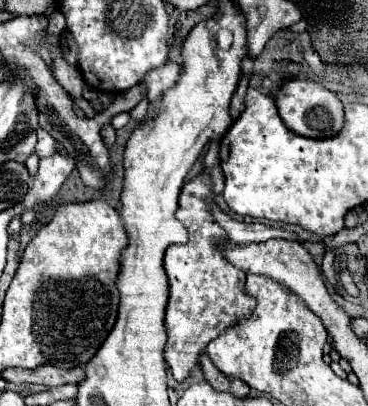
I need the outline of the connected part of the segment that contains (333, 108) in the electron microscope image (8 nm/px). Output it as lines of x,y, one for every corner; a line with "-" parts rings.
293,79
293,81
285,83
275,93
275,103
277,103
277,109
279,109
283,123
299,135
313,137
313,139
325,139
325,137
337,135
343,127
343,105
341,105
341,101
335,97
335,93
331,93
329,89
325,89
317,81

